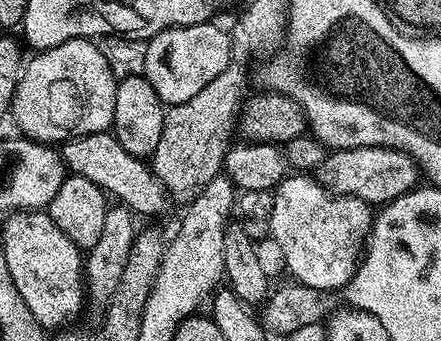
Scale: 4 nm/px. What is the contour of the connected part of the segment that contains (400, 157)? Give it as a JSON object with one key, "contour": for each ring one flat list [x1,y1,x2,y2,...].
{"contour":[[360,146,326,153,317,165,315,181,328,193,358,198,370,204,388,204,408,194,418,185,419,171,408,154,388,150,385,146]]}

